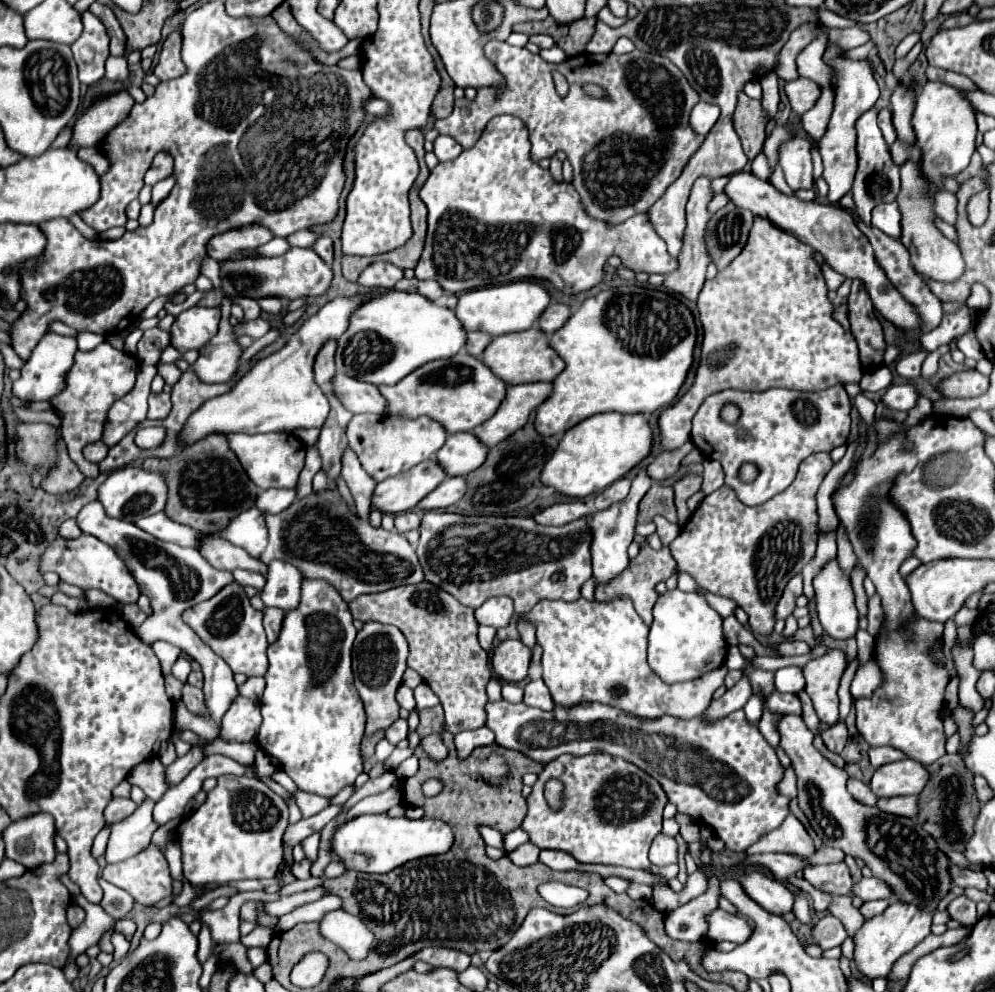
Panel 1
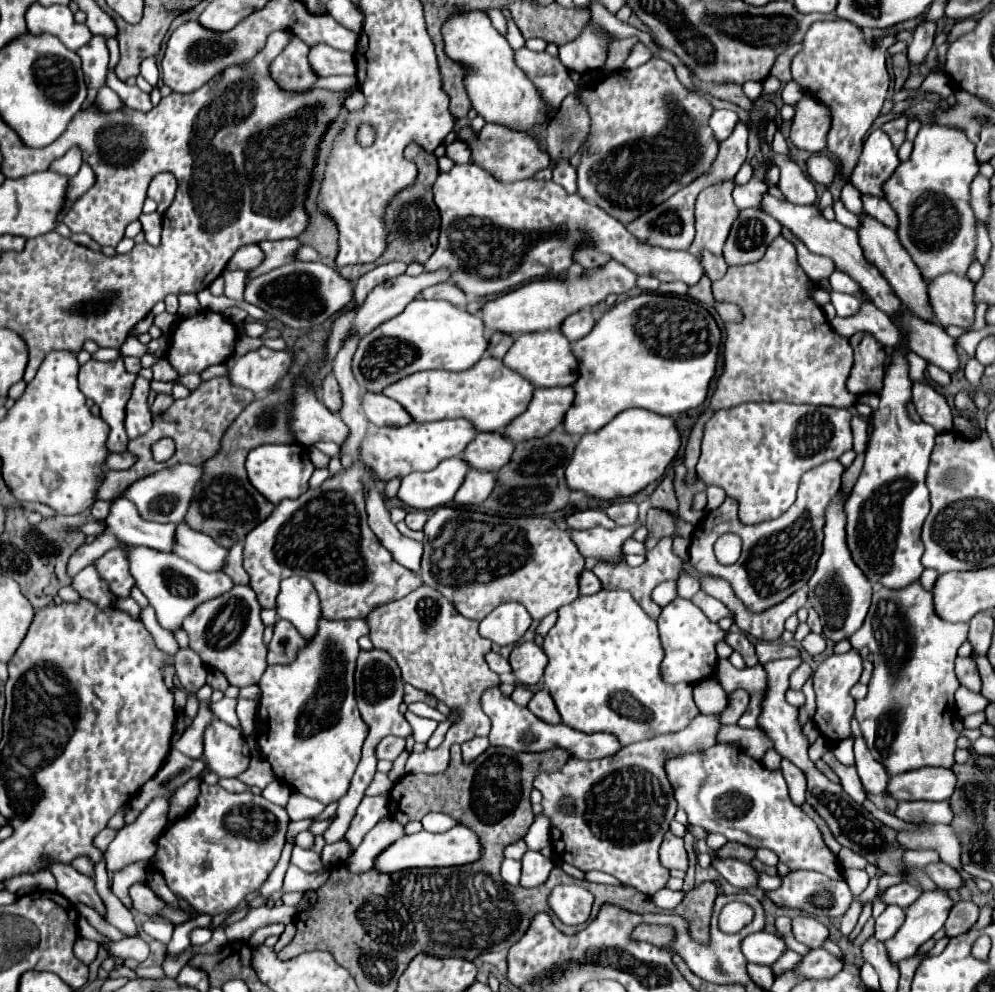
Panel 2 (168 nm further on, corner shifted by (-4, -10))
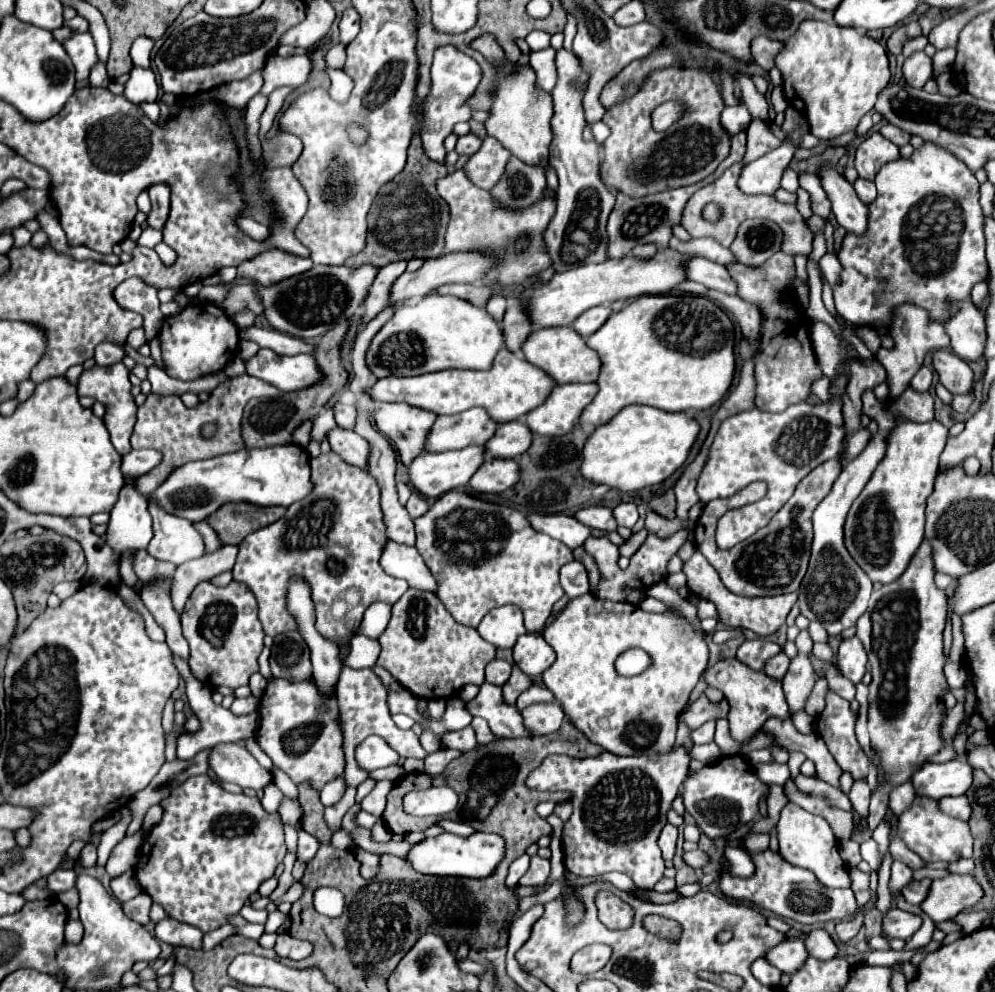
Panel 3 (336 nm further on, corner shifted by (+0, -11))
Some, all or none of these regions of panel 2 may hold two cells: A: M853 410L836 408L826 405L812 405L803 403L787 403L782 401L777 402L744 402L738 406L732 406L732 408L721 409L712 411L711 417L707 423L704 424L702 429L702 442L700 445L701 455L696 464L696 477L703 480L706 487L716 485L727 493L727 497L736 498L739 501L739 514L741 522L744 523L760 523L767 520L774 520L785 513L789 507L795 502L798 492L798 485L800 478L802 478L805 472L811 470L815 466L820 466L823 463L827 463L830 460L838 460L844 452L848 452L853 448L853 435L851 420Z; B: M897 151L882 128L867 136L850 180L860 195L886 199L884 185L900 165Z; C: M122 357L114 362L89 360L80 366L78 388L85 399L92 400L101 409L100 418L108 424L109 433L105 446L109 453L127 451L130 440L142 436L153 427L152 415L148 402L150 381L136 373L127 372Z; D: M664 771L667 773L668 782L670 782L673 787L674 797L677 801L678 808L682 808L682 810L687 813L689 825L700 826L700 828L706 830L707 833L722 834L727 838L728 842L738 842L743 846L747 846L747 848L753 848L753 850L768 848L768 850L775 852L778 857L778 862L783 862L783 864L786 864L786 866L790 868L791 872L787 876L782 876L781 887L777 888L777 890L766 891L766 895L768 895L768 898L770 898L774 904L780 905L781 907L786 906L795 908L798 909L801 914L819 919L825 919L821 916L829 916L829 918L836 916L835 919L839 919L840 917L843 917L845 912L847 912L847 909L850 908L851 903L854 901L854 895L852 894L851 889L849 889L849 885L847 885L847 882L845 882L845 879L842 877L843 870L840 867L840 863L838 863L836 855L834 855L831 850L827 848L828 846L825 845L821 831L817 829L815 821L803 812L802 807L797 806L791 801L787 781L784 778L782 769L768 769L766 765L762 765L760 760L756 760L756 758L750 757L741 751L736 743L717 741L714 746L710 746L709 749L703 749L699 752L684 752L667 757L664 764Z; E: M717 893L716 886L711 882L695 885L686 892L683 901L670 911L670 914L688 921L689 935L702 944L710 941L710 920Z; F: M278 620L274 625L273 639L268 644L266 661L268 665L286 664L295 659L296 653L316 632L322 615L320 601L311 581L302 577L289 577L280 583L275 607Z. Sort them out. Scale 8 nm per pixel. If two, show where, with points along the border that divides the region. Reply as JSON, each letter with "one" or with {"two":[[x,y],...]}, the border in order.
{"A":"one","B":"one","C":{"two":[[138,375],[134,380],[124,410],[124,430],[130,439]]},"D":{"two":[[791,871],[795,869],[809,869],[823,873],[831,878],[841,877]]},"E":"one","F":{"two":[[278,619],[286,619],[306,640]]}}

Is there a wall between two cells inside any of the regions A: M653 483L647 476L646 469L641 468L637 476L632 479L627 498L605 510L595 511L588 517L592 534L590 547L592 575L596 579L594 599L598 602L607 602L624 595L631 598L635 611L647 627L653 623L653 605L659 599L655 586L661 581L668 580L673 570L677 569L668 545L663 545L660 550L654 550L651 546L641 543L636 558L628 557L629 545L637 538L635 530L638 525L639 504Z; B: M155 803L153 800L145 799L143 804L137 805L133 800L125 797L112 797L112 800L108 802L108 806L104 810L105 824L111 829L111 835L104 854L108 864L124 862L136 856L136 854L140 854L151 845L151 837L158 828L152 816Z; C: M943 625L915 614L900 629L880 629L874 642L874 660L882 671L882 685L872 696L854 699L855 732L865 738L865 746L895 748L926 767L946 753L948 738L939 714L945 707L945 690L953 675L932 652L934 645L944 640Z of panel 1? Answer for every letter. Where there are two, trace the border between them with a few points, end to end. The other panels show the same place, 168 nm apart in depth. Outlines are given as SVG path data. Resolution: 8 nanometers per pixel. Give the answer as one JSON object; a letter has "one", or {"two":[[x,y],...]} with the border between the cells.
{"A":{"two":[[629,559],[622,571],[615,577],[609,581],[596,583]]},"B":{"two":[[137,805],[129,815],[115,822],[110,827]]},"C":"one"}

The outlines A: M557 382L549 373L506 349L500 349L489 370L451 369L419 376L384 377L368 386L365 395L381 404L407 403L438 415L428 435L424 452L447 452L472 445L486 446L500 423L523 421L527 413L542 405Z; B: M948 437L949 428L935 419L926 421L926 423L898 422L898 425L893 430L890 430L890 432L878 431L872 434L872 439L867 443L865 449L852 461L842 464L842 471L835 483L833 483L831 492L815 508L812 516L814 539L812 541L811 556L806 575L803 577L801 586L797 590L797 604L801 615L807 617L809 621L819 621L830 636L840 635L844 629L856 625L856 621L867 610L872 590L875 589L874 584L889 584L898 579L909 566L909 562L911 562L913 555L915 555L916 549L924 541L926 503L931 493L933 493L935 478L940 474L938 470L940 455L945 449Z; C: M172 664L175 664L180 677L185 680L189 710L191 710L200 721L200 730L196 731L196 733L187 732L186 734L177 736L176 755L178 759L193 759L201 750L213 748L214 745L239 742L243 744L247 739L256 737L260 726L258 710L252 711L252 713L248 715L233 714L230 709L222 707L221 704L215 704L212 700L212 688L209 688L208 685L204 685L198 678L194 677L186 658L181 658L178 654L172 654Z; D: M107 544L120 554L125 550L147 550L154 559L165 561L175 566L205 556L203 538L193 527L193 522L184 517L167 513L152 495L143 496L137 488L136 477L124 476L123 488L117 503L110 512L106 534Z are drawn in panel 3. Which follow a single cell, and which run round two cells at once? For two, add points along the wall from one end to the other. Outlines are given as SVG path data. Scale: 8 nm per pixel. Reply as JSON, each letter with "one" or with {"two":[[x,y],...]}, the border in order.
{"A":{"two":[[438,416],[440,414],[454,414],[472,406],[482,406],[499,423]]},"B":{"two":[[888,432],[885,454],[849,507],[843,522],[843,541],[846,551],[874,583]]},"C":"one","D":{"two":[[146,496],[147,512],[151,518],[152,529],[150,541],[146,546],[147,549]]}}

